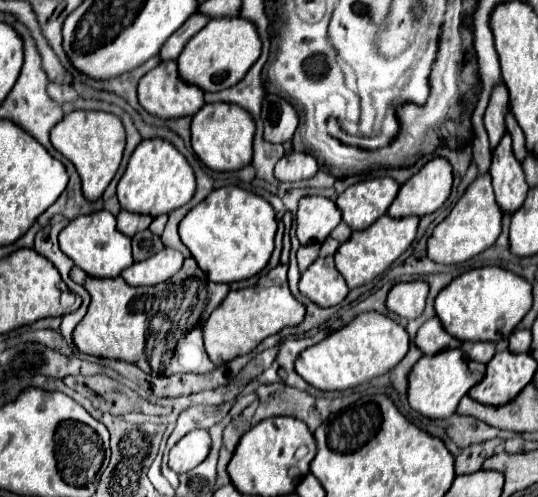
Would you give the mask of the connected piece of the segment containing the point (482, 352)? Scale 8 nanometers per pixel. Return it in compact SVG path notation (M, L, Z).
M462 342L462 352L474 362L488 364L494 356L494 344L488 344L488 342Z

